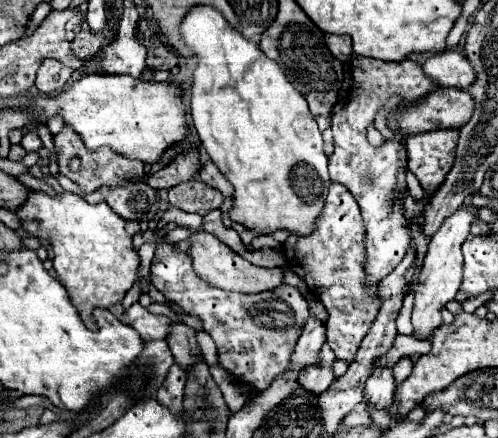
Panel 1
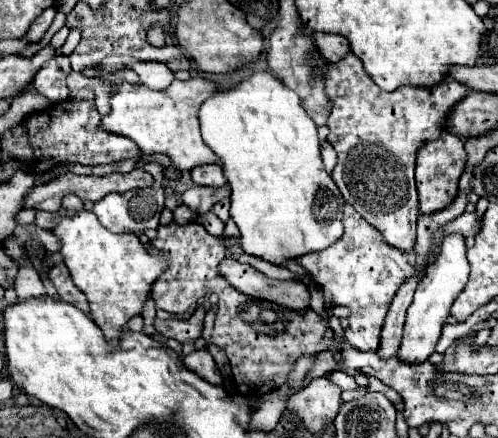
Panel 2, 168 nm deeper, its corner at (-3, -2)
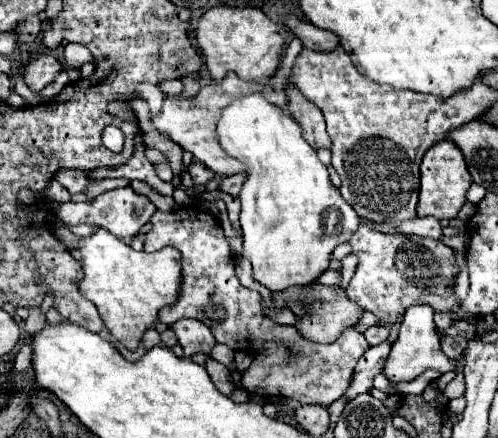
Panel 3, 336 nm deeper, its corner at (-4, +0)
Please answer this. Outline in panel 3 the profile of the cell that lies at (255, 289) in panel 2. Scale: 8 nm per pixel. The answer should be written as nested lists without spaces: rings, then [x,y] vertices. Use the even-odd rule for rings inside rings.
[[[308,284],[308,286],[292,286],[286,288],[284,292],[272,292],[272,302],[276,308],[288,308],[290,304],[296,302],[304,302],[304,316],[296,318],[296,328],[298,332],[312,342],[322,342],[328,344],[332,340],[336,340],[340,336],[340,332],[348,326],[354,326],[360,318],[360,314],[364,312],[360,306],[350,304],[350,300],[346,298],[344,290],[340,288],[332,288],[332,286],[322,286],[322,284]]]

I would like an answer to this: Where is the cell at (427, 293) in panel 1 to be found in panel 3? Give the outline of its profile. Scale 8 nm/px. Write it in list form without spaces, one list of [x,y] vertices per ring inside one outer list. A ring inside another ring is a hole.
[[[420,304],[420,306],[410,306],[404,314],[404,320],[400,324],[400,332],[396,342],[392,344],[392,352],[386,360],[384,366],[384,376],[390,382],[410,382],[414,378],[418,378],[422,372],[426,372],[428,368],[434,368],[438,372],[450,372],[456,368],[456,362],[452,362],[450,358],[444,356],[444,352],[440,350],[440,336],[436,332],[436,324],[434,324],[434,310],[432,306]]]

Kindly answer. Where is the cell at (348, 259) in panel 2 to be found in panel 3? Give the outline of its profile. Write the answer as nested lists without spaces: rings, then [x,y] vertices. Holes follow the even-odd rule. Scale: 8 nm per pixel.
[[[360,222],[348,244],[352,246],[352,254],[358,256],[358,266],[346,288],[346,296],[380,320],[378,326],[370,326],[364,332],[370,346],[384,342],[392,326],[412,304],[432,304],[436,312],[454,312],[458,318],[466,316],[466,312],[460,310],[460,300],[454,296],[454,250],[450,254],[450,248],[442,240],[386,234],[376,230],[370,222]]]

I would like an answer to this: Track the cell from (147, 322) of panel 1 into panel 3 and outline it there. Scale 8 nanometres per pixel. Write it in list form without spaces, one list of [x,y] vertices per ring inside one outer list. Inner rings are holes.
[[[182,318],[170,326],[184,348],[184,356],[192,356],[196,352],[210,354],[212,346],[216,344],[210,328],[194,318]]]

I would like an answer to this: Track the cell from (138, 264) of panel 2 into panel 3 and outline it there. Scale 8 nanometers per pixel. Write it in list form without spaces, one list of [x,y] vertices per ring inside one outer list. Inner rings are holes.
[[[96,226],[92,236],[78,240],[78,252],[82,254],[80,264],[84,270],[80,294],[98,308],[106,330],[128,350],[136,350],[144,330],[158,320],[158,310],[164,304],[176,302],[180,288],[180,252],[176,248],[136,252],[100,226]]]

